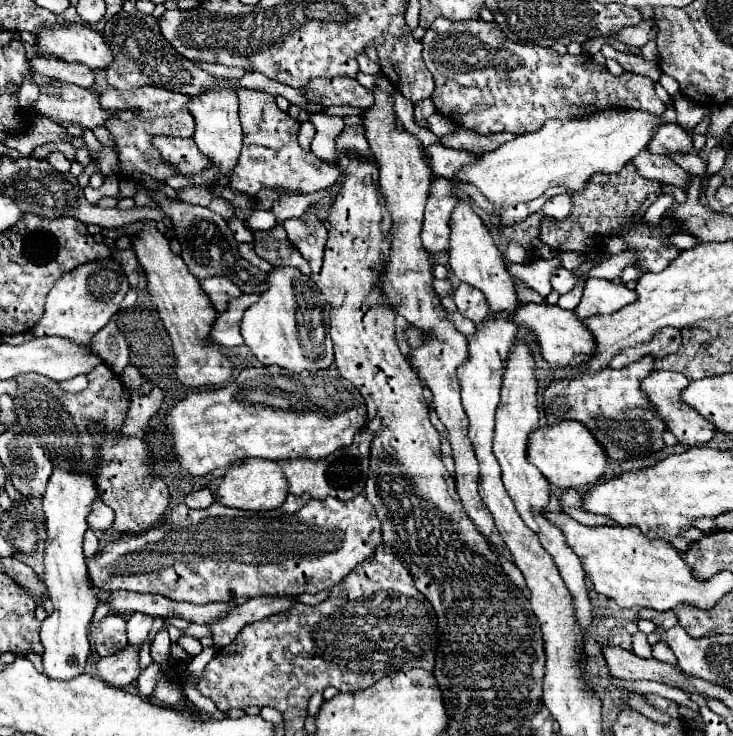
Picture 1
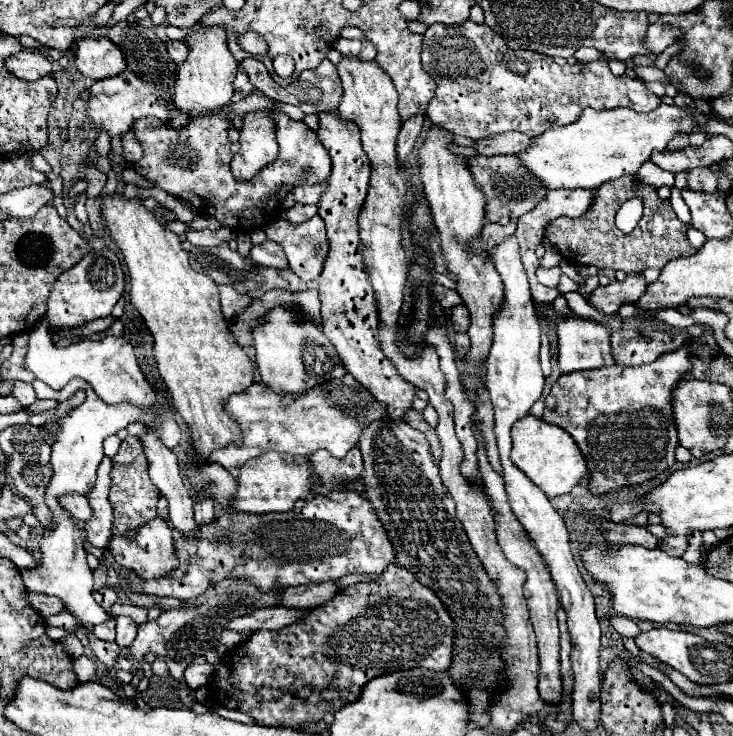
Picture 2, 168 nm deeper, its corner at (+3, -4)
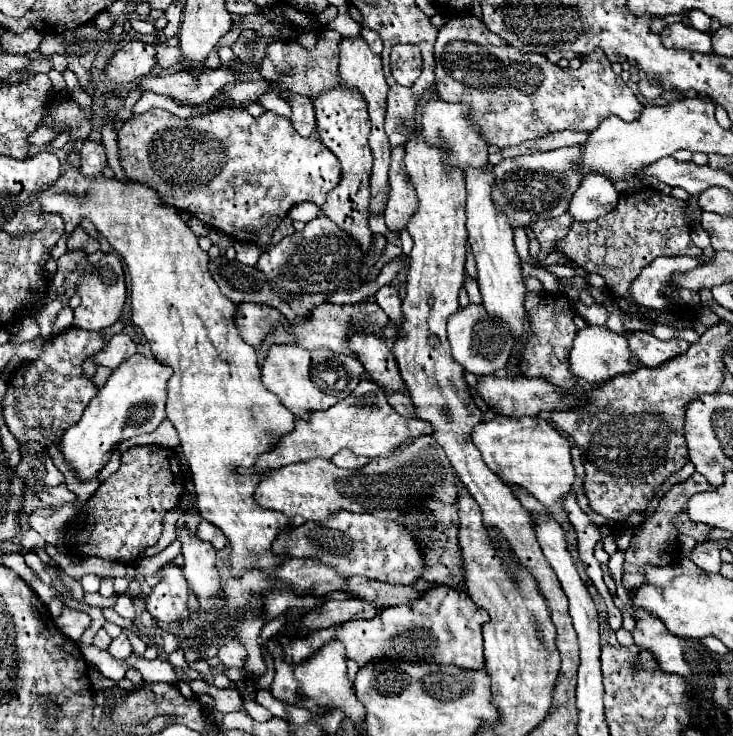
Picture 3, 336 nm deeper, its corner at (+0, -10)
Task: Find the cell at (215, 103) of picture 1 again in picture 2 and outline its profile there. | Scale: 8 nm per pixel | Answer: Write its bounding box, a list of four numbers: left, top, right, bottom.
[174,22,238,116]

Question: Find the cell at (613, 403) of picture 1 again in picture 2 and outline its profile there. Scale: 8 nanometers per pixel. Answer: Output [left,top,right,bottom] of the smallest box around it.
[544,346,690,494]

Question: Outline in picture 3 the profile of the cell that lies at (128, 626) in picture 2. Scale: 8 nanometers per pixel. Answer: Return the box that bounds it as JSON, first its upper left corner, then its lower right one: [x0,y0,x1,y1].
[109,634,133,660]

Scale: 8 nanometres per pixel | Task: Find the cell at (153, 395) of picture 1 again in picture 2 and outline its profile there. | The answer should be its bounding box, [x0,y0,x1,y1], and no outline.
[108,436,160,538]

